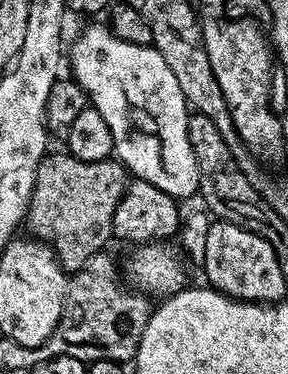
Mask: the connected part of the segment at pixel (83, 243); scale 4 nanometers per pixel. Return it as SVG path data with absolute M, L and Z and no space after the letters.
M68 152L61 153L51 153L38 163L25 225L30 226L29 233L33 237L53 248L63 270L73 272L88 264L94 254L107 249L116 208L128 185L128 171L117 160L85 162L76 160Z

